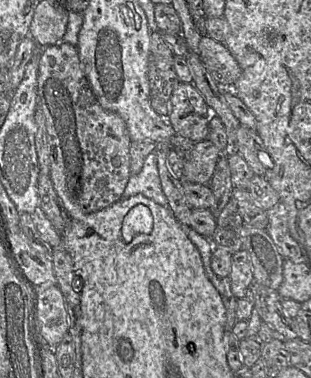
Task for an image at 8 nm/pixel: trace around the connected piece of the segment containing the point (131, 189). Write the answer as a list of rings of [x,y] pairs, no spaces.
[[[155,152],[145,158],[142,170],[138,174],[130,175],[121,200],[136,194],[141,194],[161,206],[168,207],[167,198],[161,187]]]

